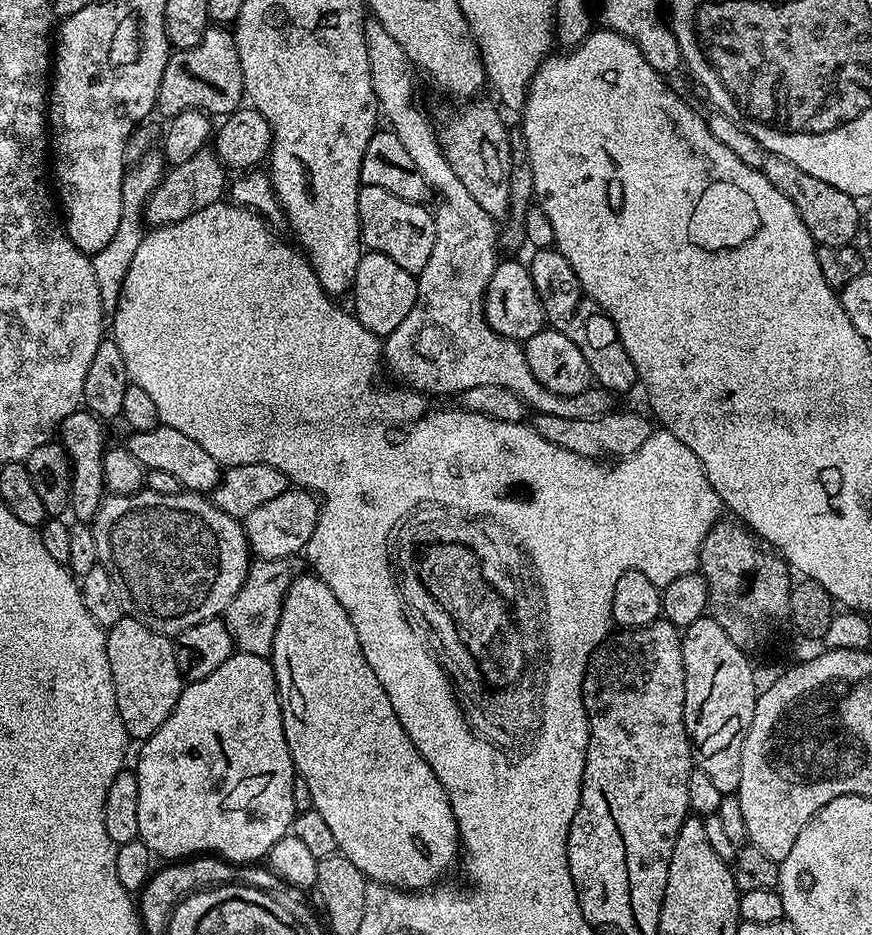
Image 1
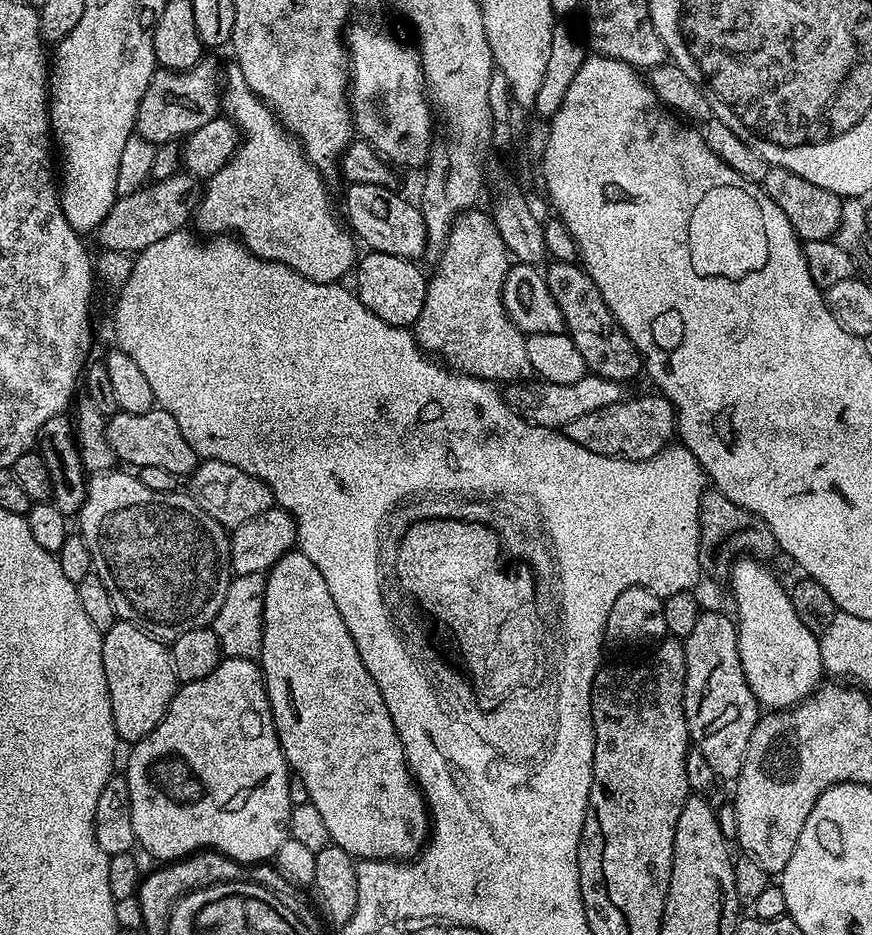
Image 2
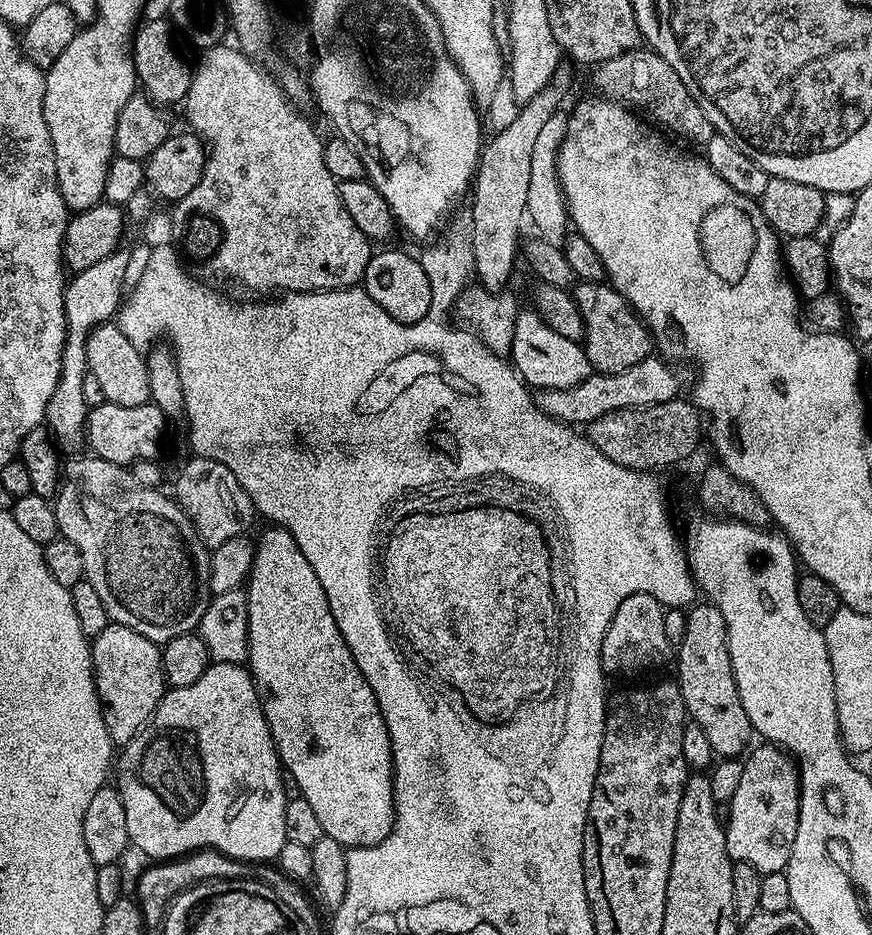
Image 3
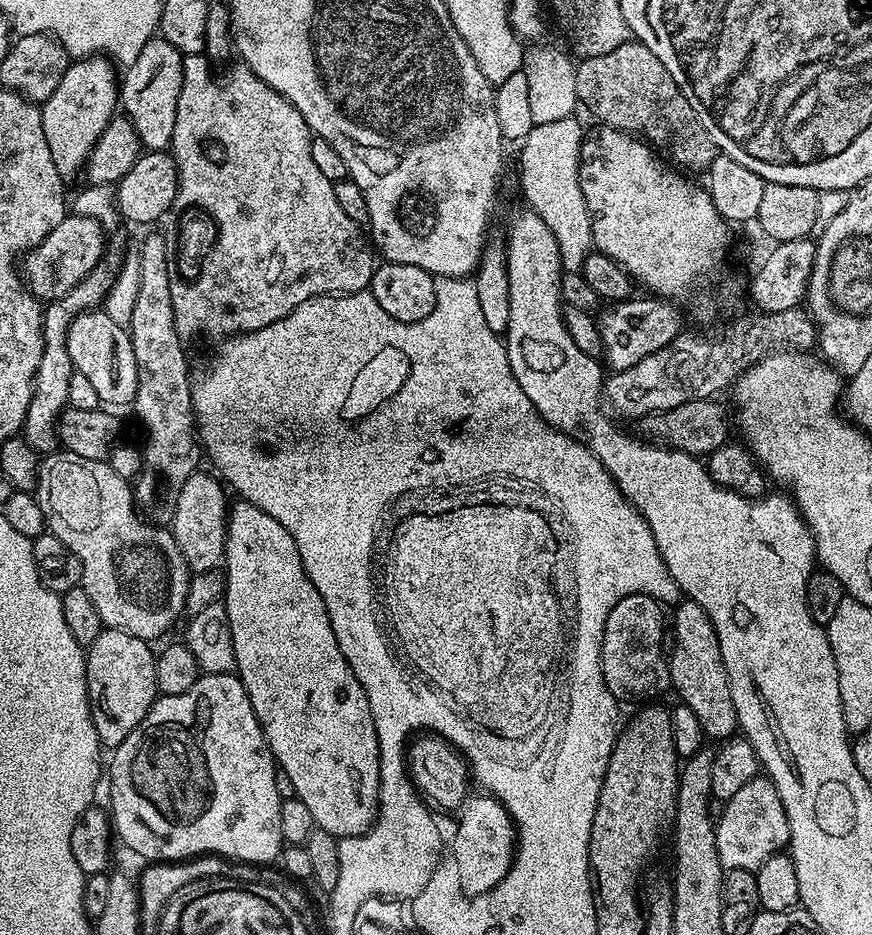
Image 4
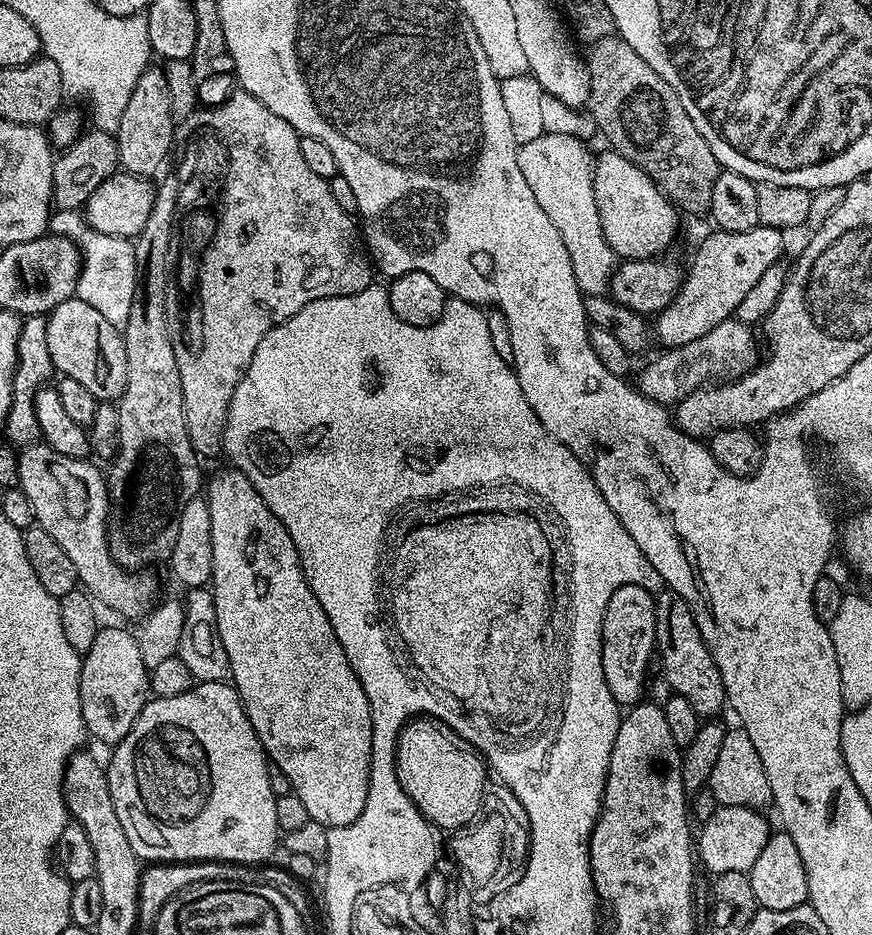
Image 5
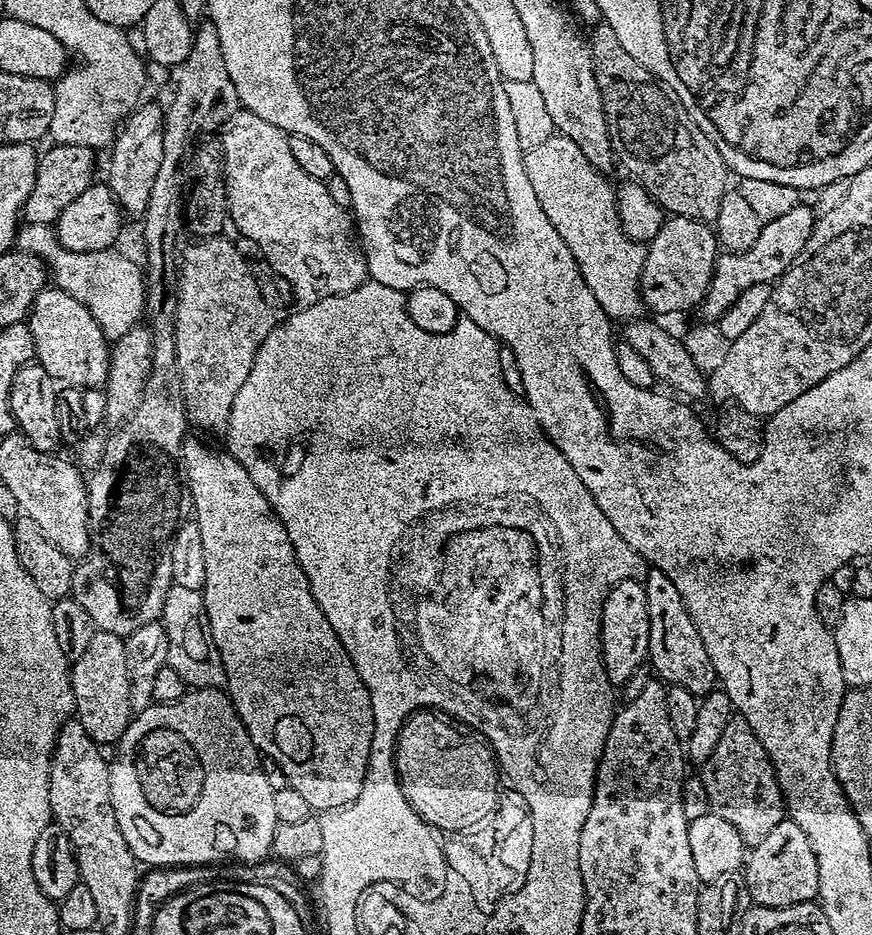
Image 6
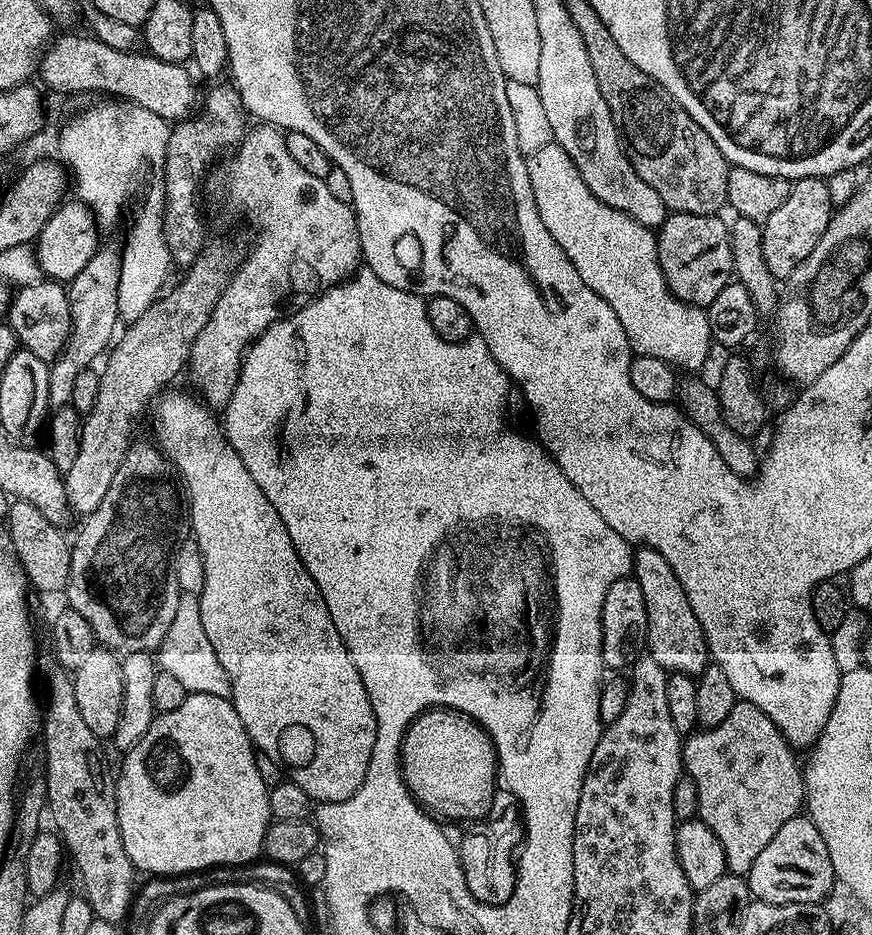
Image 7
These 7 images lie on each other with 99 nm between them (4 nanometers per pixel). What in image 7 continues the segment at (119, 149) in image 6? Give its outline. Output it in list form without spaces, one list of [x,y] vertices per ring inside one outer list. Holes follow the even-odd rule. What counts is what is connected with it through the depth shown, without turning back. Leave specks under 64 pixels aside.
[[[101,247],[78,270],[73,280],[67,281],[68,305],[70,306],[70,330],[63,350],[55,360],[51,361],[48,370],[48,407],[67,408],[72,403],[74,394],[74,378],[82,374],[82,370],[93,367],[109,351],[114,337],[117,335],[120,311],[118,310],[118,282],[120,281],[121,249]]]

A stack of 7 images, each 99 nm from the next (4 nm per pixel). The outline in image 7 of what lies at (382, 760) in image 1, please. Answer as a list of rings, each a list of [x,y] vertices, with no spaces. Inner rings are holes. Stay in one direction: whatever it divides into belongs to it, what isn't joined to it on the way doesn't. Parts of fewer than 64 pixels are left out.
[[[168,390],[155,401],[154,411],[151,413],[152,424],[156,427],[155,441],[164,453],[169,465],[177,473],[184,475],[182,488],[188,491],[186,496],[186,512],[192,515],[192,532],[198,550],[202,556],[204,567],[204,585],[200,591],[200,609],[202,610],[202,627],[206,630],[206,638],[210,638],[210,646],[214,646],[214,654],[218,654],[218,662],[222,662],[222,670],[226,670],[226,678],[230,678],[232,695],[230,697],[234,710],[238,710],[238,718],[242,718],[242,726],[246,726],[248,736],[259,751],[270,754],[274,762],[278,762],[284,769],[287,779],[293,780],[313,802],[320,804],[337,804],[350,798],[362,786],[362,778],[366,778],[366,766],[370,766],[370,753],[374,750],[376,737],[376,719],[374,706],[370,706],[370,698],[366,694],[366,686],[362,682],[362,674],[358,674],[358,666],[350,658],[338,630],[334,630],[334,622],[328,613],[326,602],[302,558],[294,550],[294,542],[290,542],[290,534],[286,534],[286,526],[282,526],[282,518],[278,518],[278,510],[270,506],[266,494],[258,490],[258,482],[250,478],[250,470],[242,466],[242,458],[230,446],[224,434],[221,421],[217,413],[201,402],[195,395],[187,396],[184,392]]]

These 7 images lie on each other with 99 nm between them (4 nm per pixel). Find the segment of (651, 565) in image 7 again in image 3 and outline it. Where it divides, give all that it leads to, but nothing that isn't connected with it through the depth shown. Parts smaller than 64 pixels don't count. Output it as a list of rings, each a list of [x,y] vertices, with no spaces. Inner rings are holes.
[[[693,603],[687,609],[686,634],[678,641],[680,653],[676,656],[675,675],[687,715],[691,723],[700,727],[702,734],[706,734],[713,753],[720,758],[736,758],[749,747],[750,725],[746,710],[742,710],[742,698],[738,698],[738,686],[734,682],[728,649],[728,627],[713,604],[700,603]]]

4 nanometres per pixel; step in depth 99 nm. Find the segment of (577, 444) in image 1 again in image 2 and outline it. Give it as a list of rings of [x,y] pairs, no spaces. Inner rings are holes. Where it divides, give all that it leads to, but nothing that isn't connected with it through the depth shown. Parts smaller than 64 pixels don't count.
[[[636,396],[619,400],[617,404],[590,410],[582,418],[574,418],[562,431],[570,442],[594,450],[594,454],[615,456],[617,460],[645,460],[654,458],[663,448],[669,447],[676,436],[676,411],[665,396]]]

